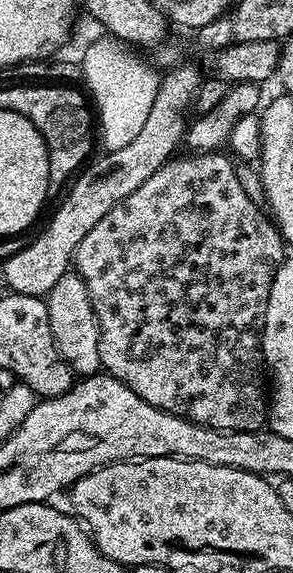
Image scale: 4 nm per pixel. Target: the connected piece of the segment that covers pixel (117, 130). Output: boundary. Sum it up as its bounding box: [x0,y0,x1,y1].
[82,36,160,151]

